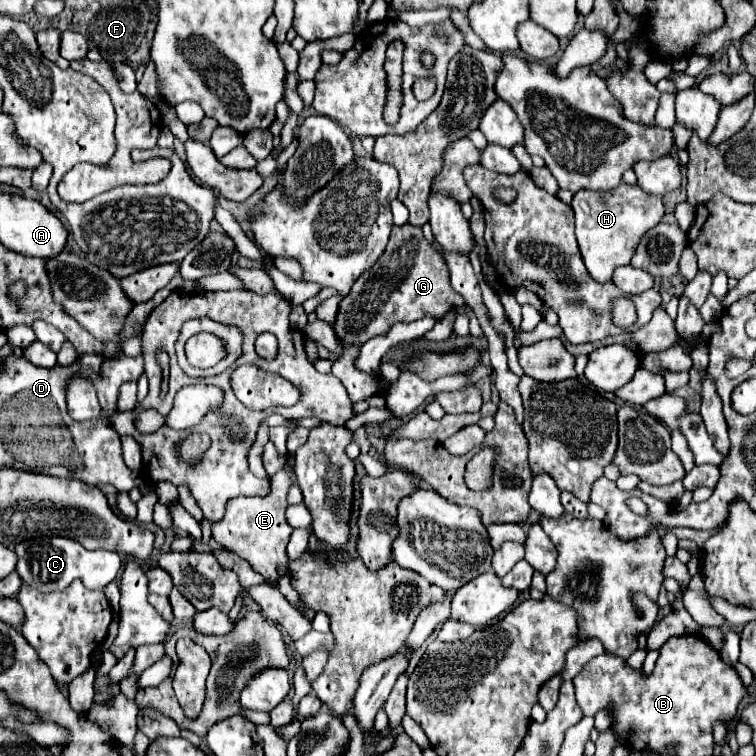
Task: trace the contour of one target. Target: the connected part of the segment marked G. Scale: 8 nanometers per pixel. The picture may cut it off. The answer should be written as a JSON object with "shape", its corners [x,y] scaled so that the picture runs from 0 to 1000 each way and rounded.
{"shape":[[[537,294],[532,299],[519,299],[516,320],[508,336],[471,370],[463,389],[452,394],[442,437],[458,455],[479,458],[484,450],[511,442],[524,426],[548,426],[558,418],[582,421],[598,405],[611,402],[611,392],[595,378],[587,339],[561,315],[558,302]]]}

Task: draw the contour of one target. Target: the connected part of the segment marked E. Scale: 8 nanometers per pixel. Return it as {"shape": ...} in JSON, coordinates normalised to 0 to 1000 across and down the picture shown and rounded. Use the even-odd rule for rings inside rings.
{"shape":[[[389,603],[378,611],[378,616],[360,630],[360,646],[357,653],[349,659],[325,659],[312,656],[299,664],[299,680],[291,690],[280,696],[280,712],[307,730],[312,730],[317,738],[328,741],[333,754],[347,759],[357,775],[365,775],[365,770],[373,765],[370,754],[381,754],[381,730],[378,720],[386,706],[386,696],[378,688],[378,656],[384,643],[389,640]]]}

